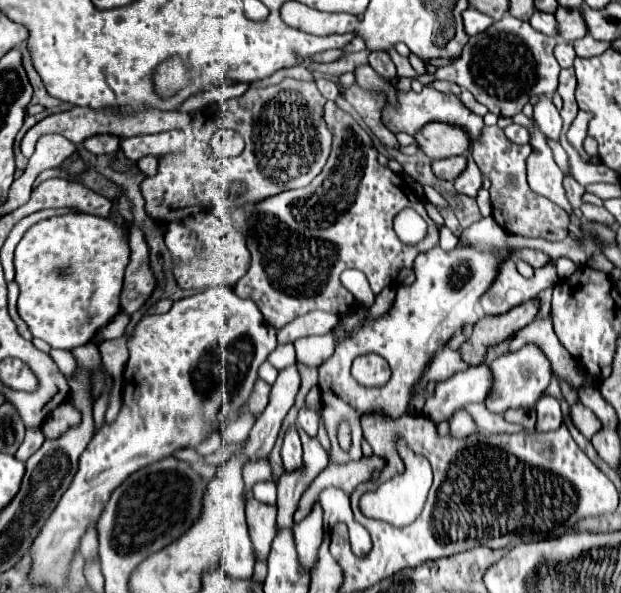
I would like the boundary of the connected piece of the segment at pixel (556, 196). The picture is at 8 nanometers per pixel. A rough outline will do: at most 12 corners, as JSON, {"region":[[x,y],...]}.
{"region":[[533,126],[527,158],[531,190],[569,212],[579,235],[581,222],[573,216],[563,190],[565,176],[555,164],[547,138]]}

